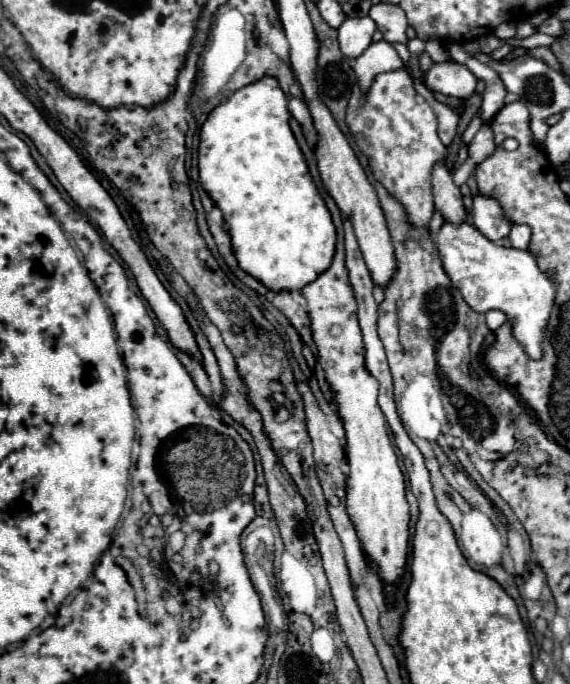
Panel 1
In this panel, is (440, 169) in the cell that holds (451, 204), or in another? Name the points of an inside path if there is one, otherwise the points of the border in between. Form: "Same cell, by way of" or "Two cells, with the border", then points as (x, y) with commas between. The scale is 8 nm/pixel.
Same cell, by way of (445, 187)

